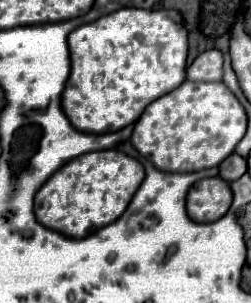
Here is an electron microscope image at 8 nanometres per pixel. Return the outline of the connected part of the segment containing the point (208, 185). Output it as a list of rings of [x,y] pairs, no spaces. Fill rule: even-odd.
[[[221,177],[197,181],[187,195],[187,213],[197,223],[213,223],[221,219],[233,201],[233,193],[227,181]]]

